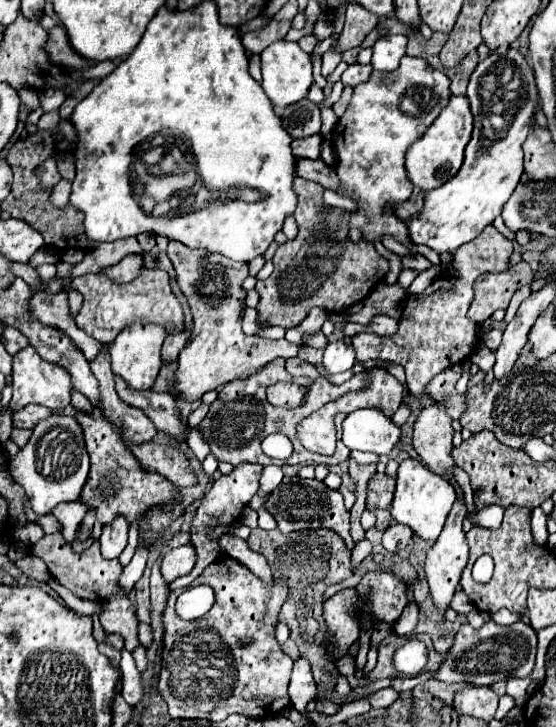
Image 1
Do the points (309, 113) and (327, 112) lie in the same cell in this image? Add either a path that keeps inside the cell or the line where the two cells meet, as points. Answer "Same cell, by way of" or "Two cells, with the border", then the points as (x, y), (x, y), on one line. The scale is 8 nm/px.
Two cells, with the border (319, 134), (322, 126), (320, 109)

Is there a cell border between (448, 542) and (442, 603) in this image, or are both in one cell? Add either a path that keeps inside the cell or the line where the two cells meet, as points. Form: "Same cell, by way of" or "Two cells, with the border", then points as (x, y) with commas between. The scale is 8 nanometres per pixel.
Same cell, by way of (442, 602)

